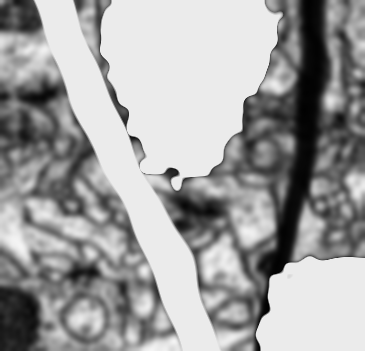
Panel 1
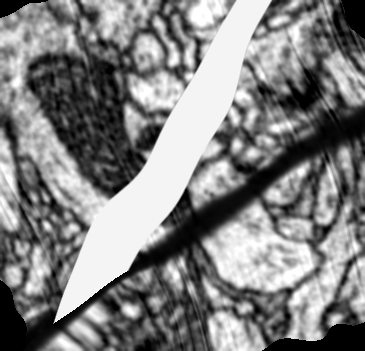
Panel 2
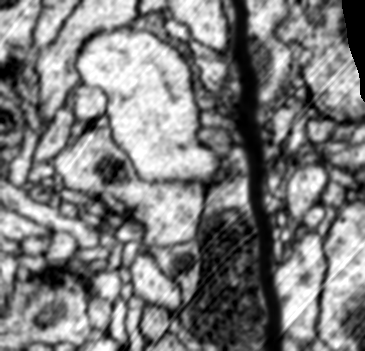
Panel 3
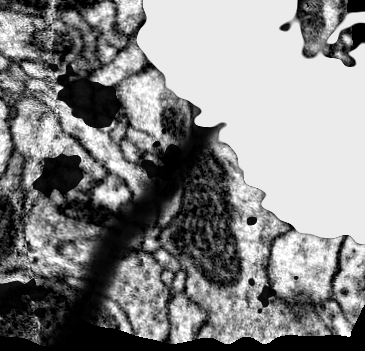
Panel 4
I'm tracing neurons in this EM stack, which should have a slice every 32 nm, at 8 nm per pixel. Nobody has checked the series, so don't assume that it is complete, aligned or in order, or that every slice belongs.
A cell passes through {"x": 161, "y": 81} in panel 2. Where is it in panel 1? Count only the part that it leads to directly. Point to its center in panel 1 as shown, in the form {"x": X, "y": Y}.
{"x": 223, "y": 266}

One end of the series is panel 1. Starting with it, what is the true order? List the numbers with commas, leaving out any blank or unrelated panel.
1, 4, 3, 2

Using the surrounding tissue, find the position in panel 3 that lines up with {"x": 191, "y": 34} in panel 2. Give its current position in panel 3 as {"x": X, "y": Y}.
{"x": 112, "y": 335}

